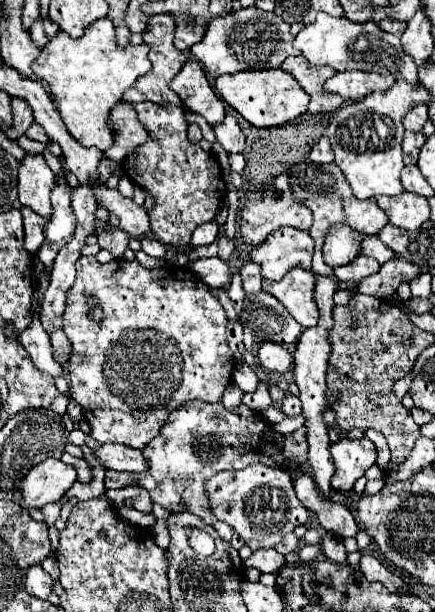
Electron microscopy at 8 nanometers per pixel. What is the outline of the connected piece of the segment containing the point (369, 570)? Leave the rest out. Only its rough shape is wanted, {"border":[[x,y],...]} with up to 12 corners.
{"border":[[371,553],[361,557],[359,569],[367,581],[379,581],[395,591],[397,575]]}

